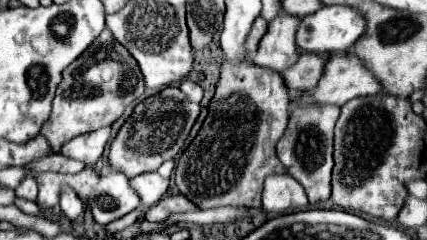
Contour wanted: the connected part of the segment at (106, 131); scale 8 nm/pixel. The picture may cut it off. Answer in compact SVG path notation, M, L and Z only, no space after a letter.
M102 127L100 131L94 131L92 135L80 135L78 139L68 141L62 147L62 153L66 157L80 159L86 165L94 165L102 157L102 151L104 151L108 139L110 139L110 127Z

